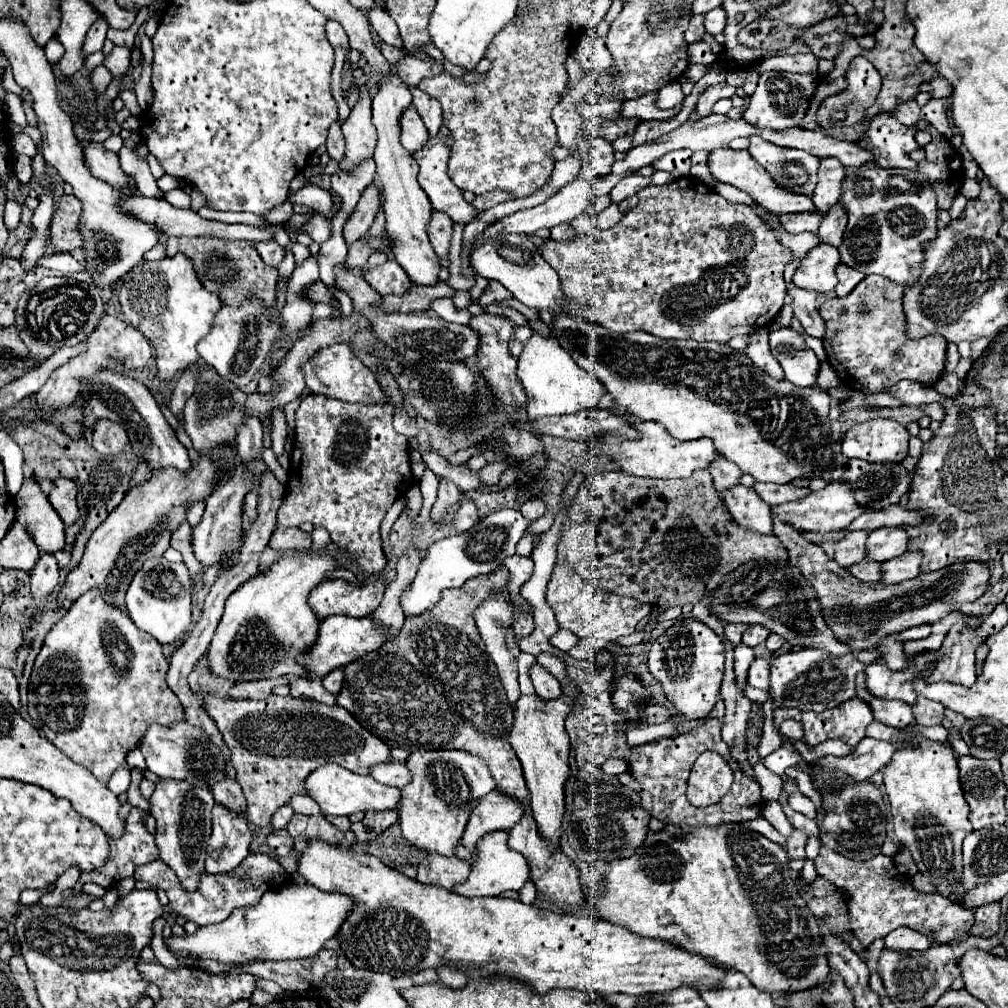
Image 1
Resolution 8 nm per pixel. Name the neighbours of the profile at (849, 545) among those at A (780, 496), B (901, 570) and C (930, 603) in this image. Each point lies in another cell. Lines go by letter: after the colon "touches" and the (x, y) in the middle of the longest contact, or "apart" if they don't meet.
A: apart
B: apart
C: touches (839, 564)

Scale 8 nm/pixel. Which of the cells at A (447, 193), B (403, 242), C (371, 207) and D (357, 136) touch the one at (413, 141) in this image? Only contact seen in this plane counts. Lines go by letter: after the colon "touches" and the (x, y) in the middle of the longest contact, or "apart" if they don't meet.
A: touches (422, 147)
B: touches (400, 132)
C: apart
D: apart

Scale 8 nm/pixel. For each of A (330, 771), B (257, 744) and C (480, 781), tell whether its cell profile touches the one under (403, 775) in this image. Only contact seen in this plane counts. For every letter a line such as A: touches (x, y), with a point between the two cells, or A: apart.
A: touches (382, 782)
B: touches (378, 762)
C: touches (409, 773)

